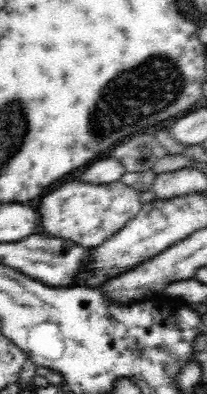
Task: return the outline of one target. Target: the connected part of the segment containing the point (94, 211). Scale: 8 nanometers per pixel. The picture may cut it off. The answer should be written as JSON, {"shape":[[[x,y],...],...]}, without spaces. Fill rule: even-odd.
{"shape":[[[122,180],[105,184],[86,181],[66,183],[40,201],[40,225],[44,227],[43,234],[94,249],[138,215],[143,204],[140,195],[142,191],[123,183]]]}

